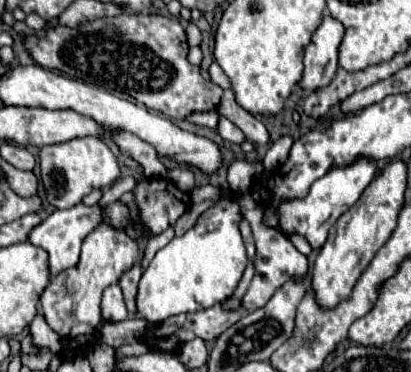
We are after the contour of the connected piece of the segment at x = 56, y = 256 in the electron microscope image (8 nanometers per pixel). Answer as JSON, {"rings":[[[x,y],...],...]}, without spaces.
{"rings":[[[116,201],[112,207],[108,209],[100,209],[98,205],[94,207],[86,207],[82,203],[64,209],[64,211],[54,211],[52,215],[48,215],[40,225],[36,225],[30,233],[28,233],[28,243],[42,247],[48,253],[48,269],[50,269],[50,277],[56,277],[62,269],[74,267],[78,263],[78,253],[80,253],[80,245],[86,237],[86,233],[90,233],[90,229],[94,229],[94,225],[98,225],[98,221],[110,221],[110,225],[118,225],[120,229],[126,229],[130,225],[130,211],[128,207],[124,207],[120,201]]]}

